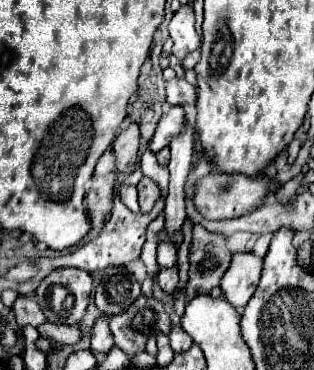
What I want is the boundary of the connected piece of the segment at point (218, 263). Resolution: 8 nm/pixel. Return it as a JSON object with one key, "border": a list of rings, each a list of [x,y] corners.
{"border":[[[200,225],[192,227],[192,245],[188,253],[190,271],[188,271],[188,287],[186,287],[186,303],[200,293],[208,293],[218,287],[222,275],[230,265],[232,253],[226,247],[226,239],[222,235],[210,233]]]}

